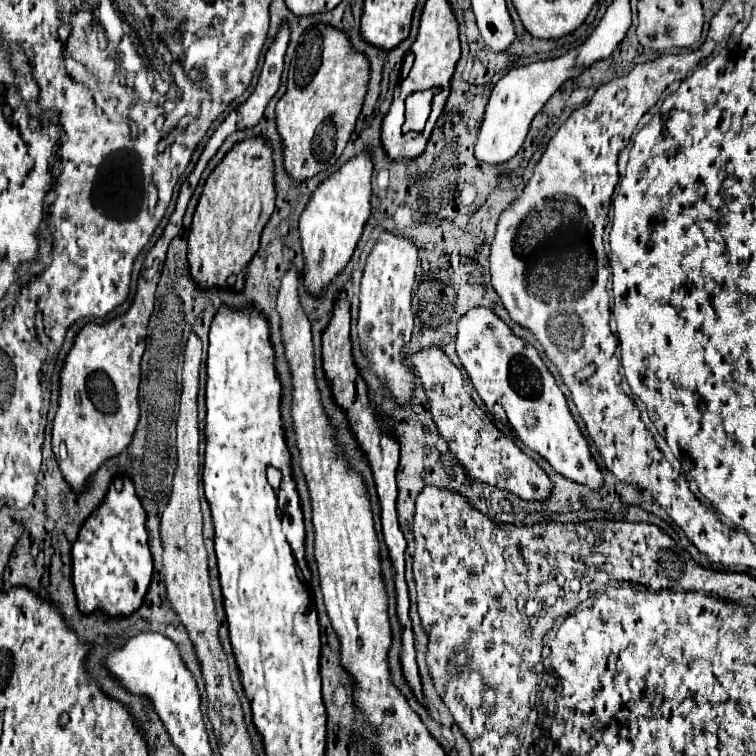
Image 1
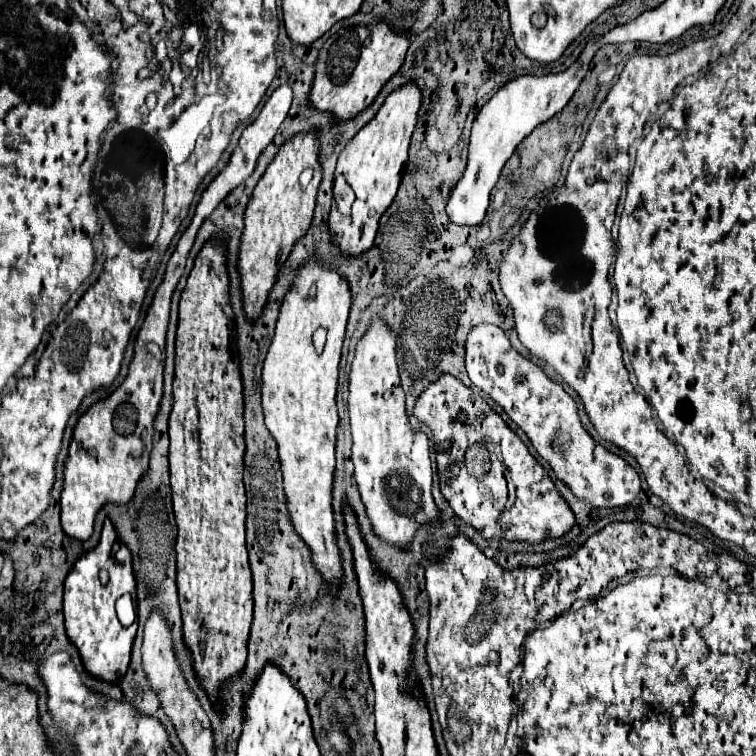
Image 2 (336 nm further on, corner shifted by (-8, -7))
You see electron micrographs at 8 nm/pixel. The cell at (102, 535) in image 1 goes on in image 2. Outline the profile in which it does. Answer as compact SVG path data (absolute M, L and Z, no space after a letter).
M108 518L96 548L78 558L64 582L64 616L68 638L78 646L86 670L102 680L120 682L130 664L136 630L126 630L116 616L116 600L124 594L136 596L136 578L130 548L118 538Z

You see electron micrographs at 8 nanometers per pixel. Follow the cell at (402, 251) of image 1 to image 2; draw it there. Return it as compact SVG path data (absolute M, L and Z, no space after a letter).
M378 316L372 318L366 334L356 344L350 370L348 412L354 442L354 474L374 532L388 542L406 546L422 522L438 518L438 508L430 492L432 468L428 438L412 428L406 416L406 396L396 364L396 334Z

